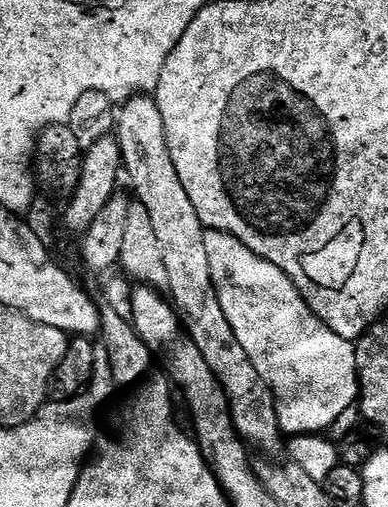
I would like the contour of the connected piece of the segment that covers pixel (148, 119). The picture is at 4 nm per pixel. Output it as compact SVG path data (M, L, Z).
M151 95L133 96L122 102L120 109L123 110L120 113L118 110L113 129L121 147L123 169L126 176L127 173L131 176L138 204L149 211L149 223L153 223L153 235L157 235L161 259L165 259L165 271L169 271L169 297L179 320L193 343L197 343L197 351L205 355L205 363L209 363L213 375L222 383L240 437L248 446L256 445L267 453L275 453L285 440L277 419L275 396L265 379L257 375L257 367L253 367L249 355L245 355L245 347L241 347L237 335L233 335L233 327L229 327L229 319L225 319L225 311L221 311L221 299L217 299L209 271L209 255L205 252L205 226L193 203L189 203L185 187L181 187L177 167L173 167L161 111Z

